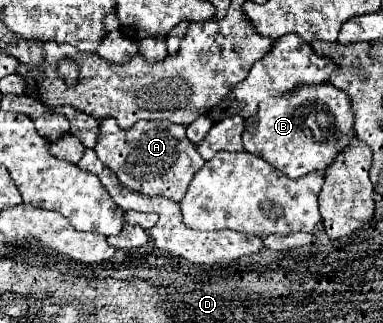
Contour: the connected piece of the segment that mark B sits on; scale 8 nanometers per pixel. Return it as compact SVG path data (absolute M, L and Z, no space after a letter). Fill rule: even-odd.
M331 83L301 85L293 93L259 103L259 111L251 119L245 119L243 145L287 177L299 179L311 171L325 171L335 161L335 155L351 145L351 139L355 139L353 123L353 107L345 91Z

